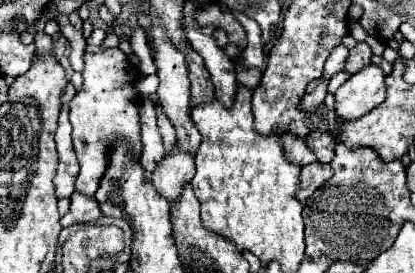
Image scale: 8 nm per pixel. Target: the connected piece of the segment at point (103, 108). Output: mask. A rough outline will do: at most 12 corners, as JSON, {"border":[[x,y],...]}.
{"border":[[119,49],[85,53],[69,103],[81,171],[95,195],[121,137],[141,155],[139,69]]}

